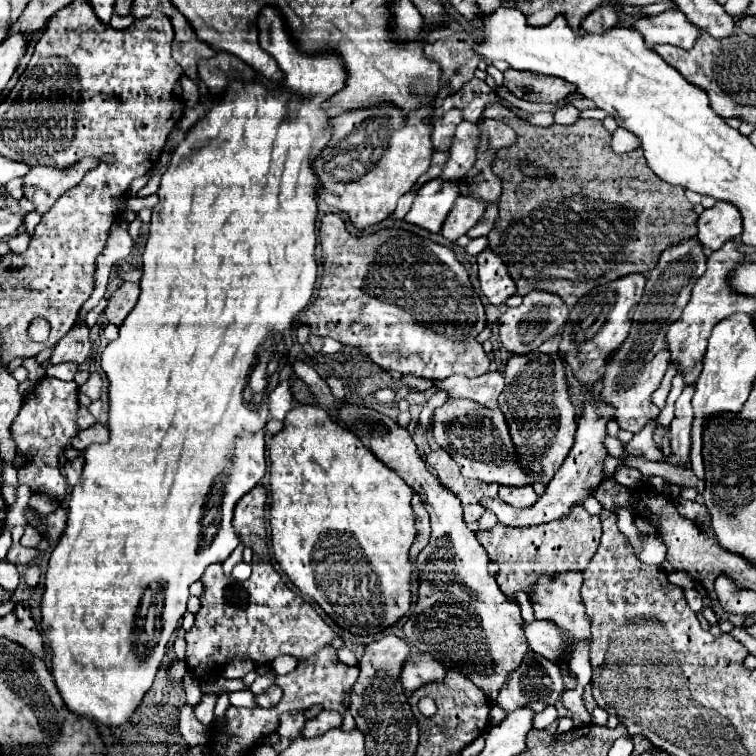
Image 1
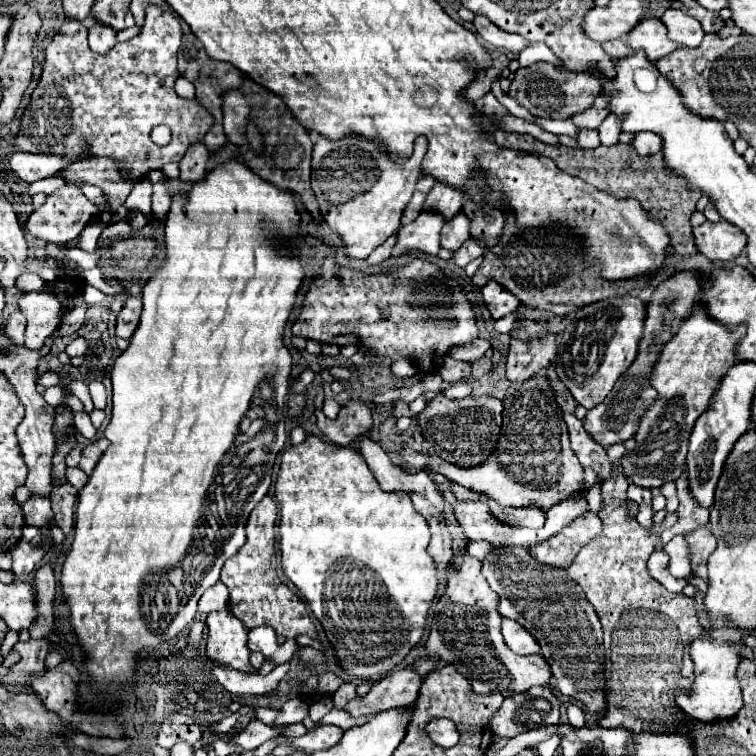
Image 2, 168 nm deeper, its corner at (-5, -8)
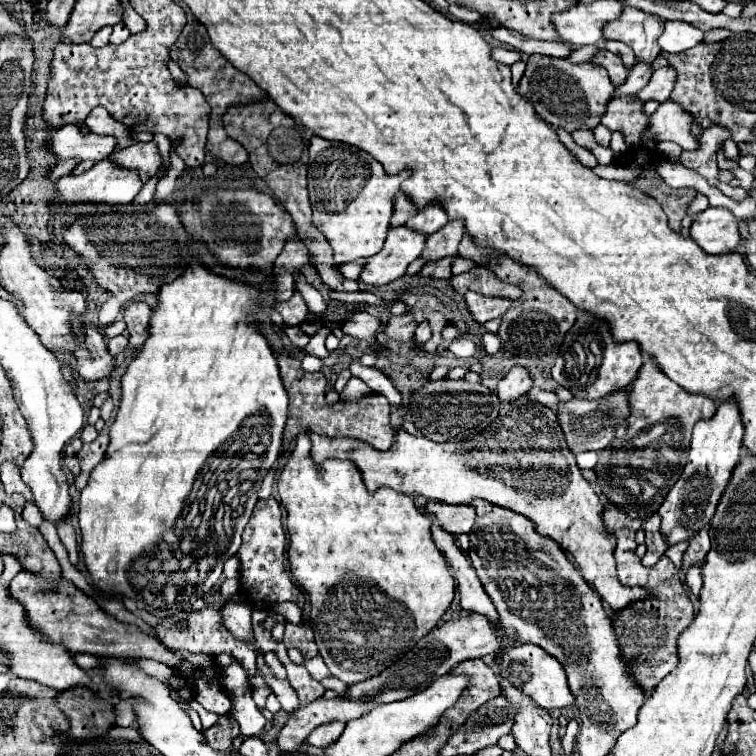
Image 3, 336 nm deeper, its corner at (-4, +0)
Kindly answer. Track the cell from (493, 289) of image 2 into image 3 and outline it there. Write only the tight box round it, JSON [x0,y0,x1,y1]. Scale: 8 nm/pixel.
[466,290,512,322]

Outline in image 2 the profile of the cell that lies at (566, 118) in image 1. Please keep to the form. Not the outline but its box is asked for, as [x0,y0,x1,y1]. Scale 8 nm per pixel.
[577,130,599,148]

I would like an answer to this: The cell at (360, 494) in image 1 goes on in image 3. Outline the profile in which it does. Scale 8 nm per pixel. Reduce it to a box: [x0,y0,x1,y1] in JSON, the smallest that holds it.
[278,436,454,684]

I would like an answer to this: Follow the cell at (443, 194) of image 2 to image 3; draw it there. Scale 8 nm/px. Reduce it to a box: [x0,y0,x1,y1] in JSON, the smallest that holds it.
[406,202,448,234]

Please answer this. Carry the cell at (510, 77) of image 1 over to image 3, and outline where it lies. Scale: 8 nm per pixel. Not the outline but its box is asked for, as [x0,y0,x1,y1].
[518,54,614,132]

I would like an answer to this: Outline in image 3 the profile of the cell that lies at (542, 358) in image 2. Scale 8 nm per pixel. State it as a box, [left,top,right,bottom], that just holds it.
[496,366,532,402]

